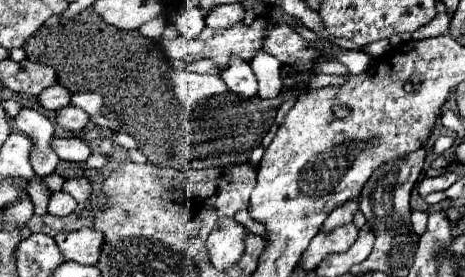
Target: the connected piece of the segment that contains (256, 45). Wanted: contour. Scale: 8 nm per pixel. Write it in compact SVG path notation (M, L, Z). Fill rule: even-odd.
M256 18L252 26L244 26L244 24L236 24L236 26L230 26L230 28L222 28L222 30L214 30L214 28L204 28L200 32L198 38L194 40L186 40L182 36L166 42L162 40L162 46L164 46L164 52L168 58L182 58L182 60L190 60L190 58L196 58L196 56L210 56L214 58L216 66L218 68L228 68L228 54L238 54L240 58L244 60L250 60L254 56L256 50L262 48L262 38L264 38L264 32L266 32L266 26L264 26L264 18Z

